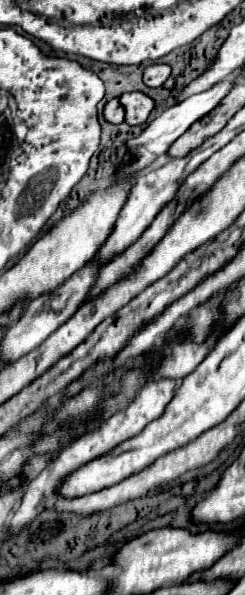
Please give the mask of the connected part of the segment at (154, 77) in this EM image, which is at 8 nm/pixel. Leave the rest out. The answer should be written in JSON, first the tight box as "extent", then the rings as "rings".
{"extent":[143,63,171,87],"rings":[[[153,63],[145,67],[143,81],[147,87],[161,87],[167,81],[169,73],[171,73],[171,67],[167,63]]]}

